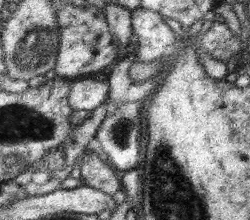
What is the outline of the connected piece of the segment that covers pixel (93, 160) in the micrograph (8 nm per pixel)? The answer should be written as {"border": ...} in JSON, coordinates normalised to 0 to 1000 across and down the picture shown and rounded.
{"border":[[[360,691],[328,736],[320,768],[324,800],[344,814],[336,841],[448,891],[464,868],[488,864],[480,786],[440,741],[408,732],[388,691]]]}

